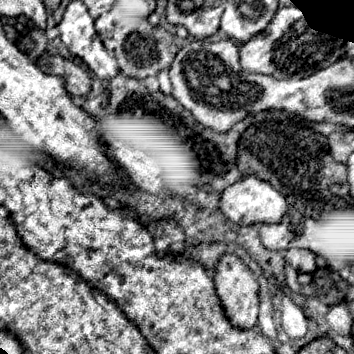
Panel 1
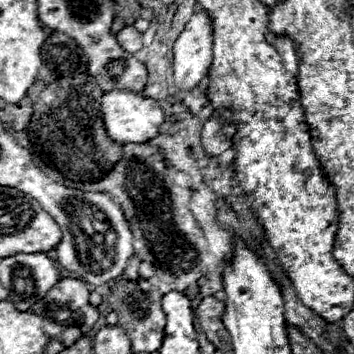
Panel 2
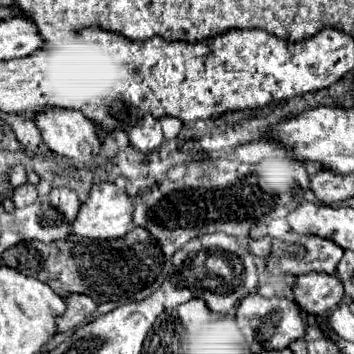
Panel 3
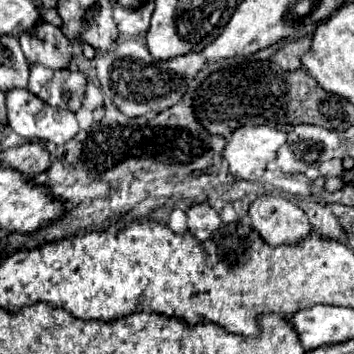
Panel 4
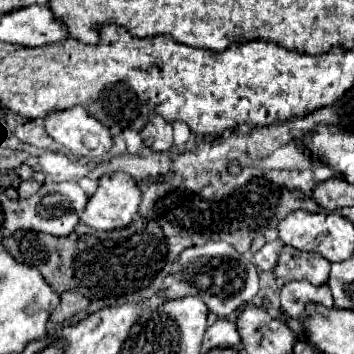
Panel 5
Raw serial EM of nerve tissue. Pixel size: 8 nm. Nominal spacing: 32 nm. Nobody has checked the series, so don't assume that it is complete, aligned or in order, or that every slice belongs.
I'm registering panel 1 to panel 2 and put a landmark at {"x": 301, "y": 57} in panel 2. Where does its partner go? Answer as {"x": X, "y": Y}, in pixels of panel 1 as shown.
{"x": 148, "y": 351}

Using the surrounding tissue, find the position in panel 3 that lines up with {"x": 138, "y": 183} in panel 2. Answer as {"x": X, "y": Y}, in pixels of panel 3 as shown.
{"x": 169, "y": 217}

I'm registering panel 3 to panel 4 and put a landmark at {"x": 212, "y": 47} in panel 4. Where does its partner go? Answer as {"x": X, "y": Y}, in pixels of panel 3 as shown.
{"x": 156, "y": 311}

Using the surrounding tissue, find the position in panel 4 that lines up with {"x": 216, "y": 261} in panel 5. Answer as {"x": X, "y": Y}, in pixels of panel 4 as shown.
{"x": 135, "y": 95}

